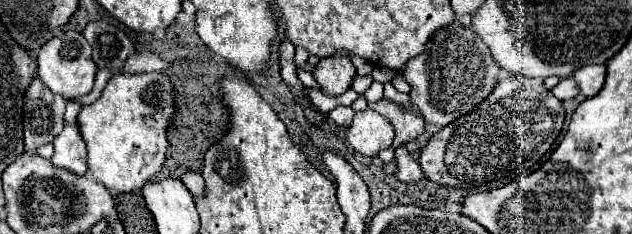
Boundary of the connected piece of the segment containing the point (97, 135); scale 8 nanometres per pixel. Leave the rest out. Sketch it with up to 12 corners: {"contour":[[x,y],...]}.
{"contour":[[116,73],[80,109],[90,175],[156,179],[174,115],[166,75]]}

